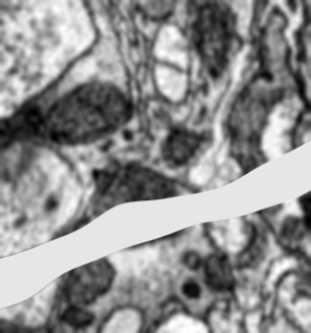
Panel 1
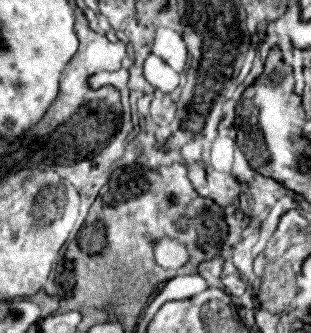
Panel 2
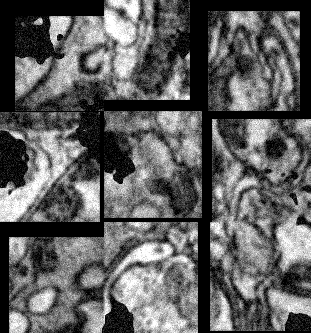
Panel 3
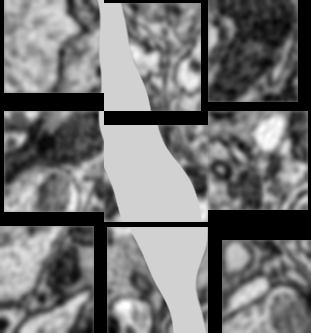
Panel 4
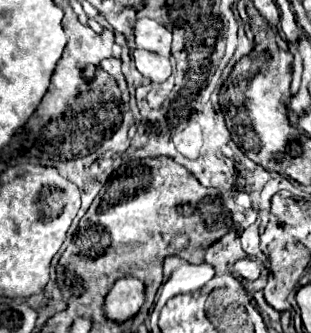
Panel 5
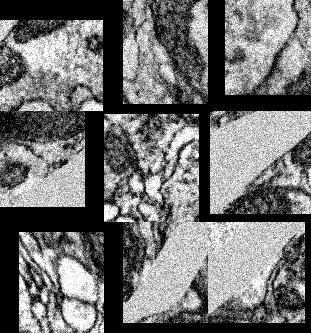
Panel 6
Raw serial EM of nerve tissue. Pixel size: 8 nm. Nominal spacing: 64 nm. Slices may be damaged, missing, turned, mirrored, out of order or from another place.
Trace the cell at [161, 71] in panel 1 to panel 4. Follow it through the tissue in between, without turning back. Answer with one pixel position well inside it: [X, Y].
[185, 76]

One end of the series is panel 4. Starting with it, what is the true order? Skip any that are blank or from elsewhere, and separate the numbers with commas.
4, 2, 3, 5, 6, 1

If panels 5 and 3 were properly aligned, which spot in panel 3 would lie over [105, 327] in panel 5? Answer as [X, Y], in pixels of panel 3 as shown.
[66, 304]

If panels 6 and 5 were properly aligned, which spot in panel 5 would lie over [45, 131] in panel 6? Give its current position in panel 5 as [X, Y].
[67, 145]

